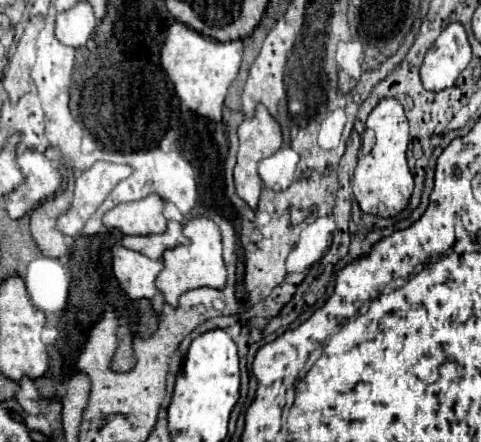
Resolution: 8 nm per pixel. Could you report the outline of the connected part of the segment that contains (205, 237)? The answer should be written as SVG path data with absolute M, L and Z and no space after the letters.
M200 215L190 219L184 225L182 233L188 237L188 243L164 251L162 255L164 271L156 279L156 287L166 297L166 303L172 307L176 307L178 297L190 289L196 289L196 287L222 289L226 285L226 265L222 261L222 241L220 241L218 225L212 219Z

